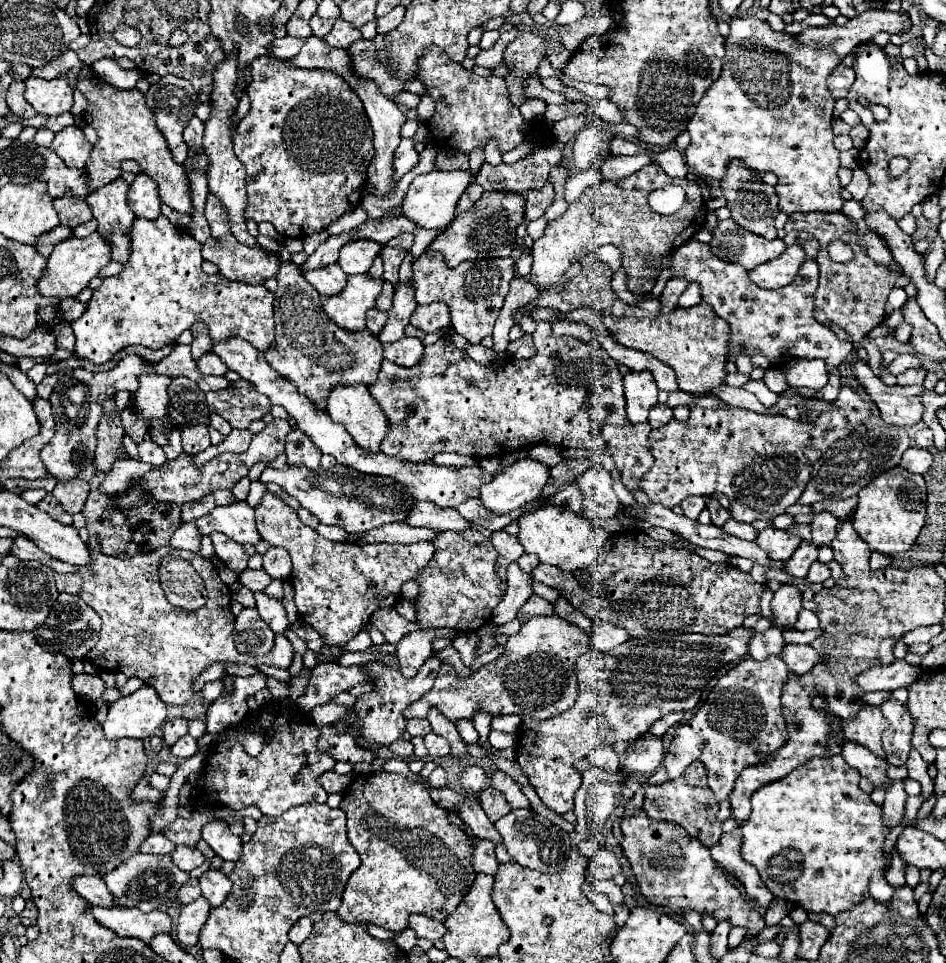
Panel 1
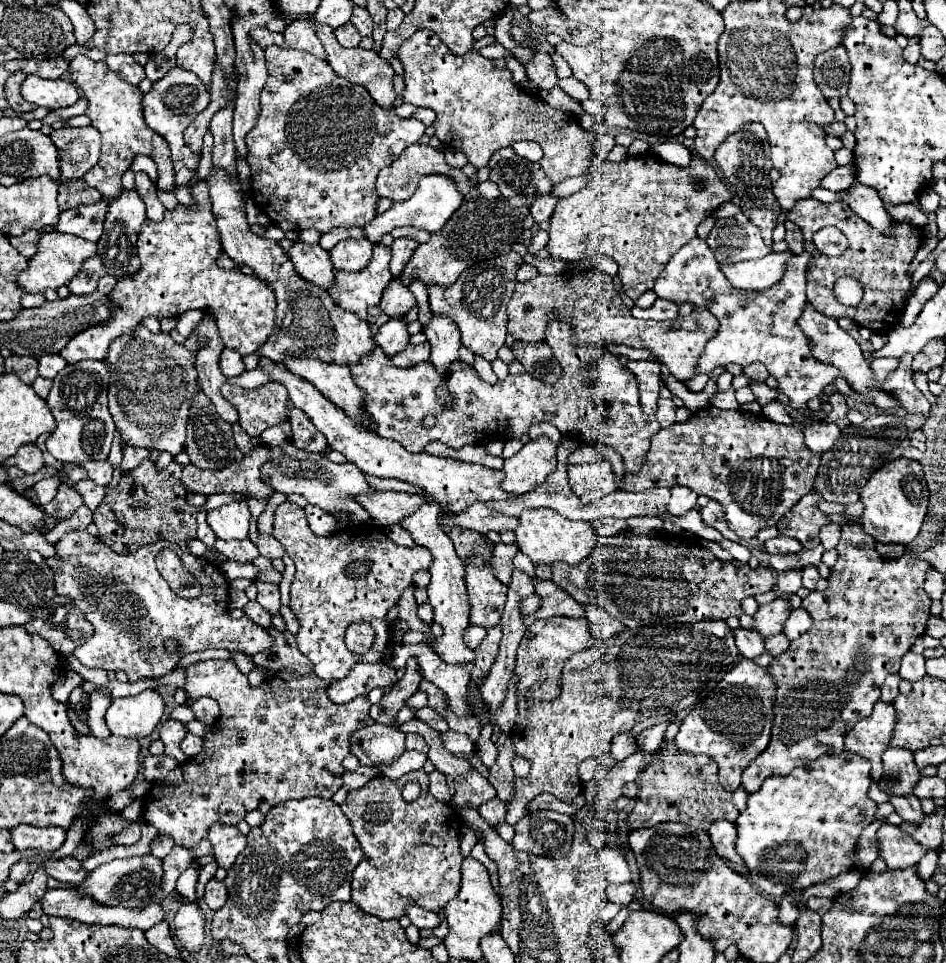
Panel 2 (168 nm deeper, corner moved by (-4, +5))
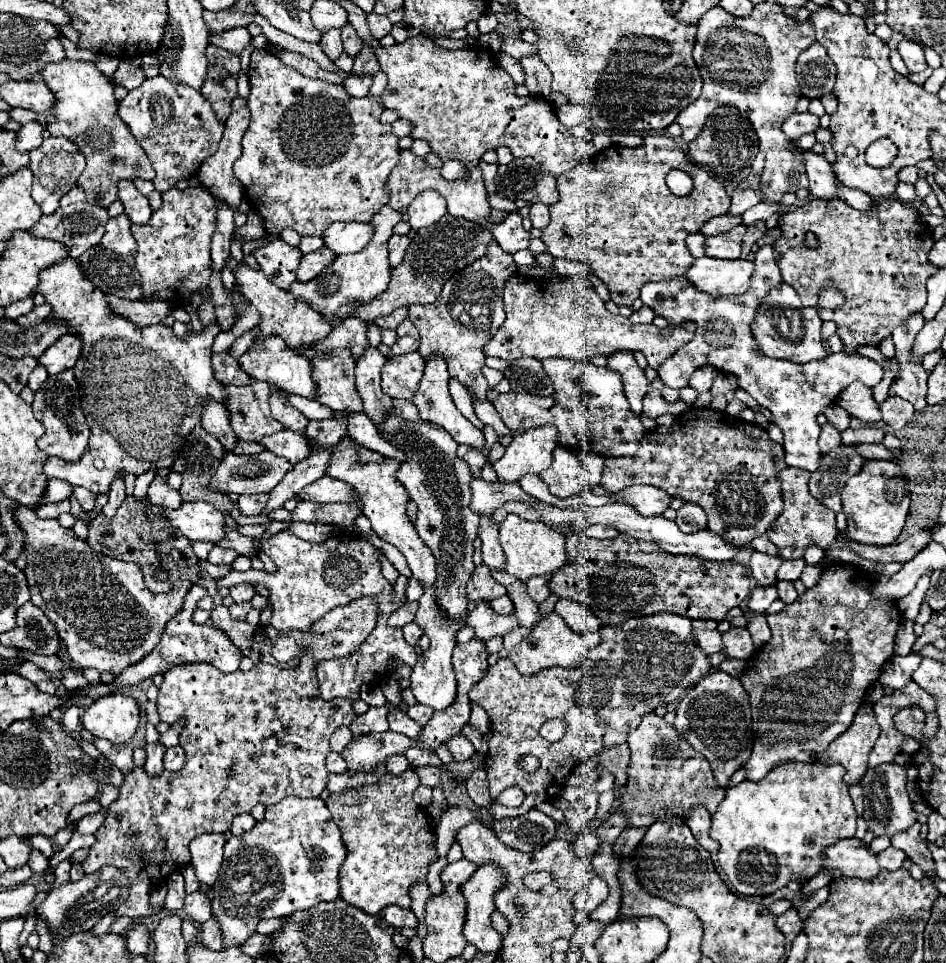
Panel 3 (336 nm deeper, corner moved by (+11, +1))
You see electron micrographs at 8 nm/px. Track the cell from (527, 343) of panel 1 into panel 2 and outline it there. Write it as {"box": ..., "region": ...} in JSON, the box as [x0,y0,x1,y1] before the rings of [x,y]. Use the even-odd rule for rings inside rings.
{"box":[515,343,563,383],"region":[[[515,343],[515,359],[525,367],[527,373],[531,373],[535,379],[541,379],[545,383],[557,383],[561,379],[563,369],[559,367],[557,359],[553,357],[553,351],[545,343]]]}

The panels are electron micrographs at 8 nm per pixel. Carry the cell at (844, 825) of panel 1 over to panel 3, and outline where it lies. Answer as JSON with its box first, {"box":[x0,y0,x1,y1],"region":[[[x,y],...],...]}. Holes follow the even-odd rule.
{"box":[710,763,856,897],"region":[[[786,763],[772,769],[768,777],[758,783],[742,781],[736,787],[728,787],[724,801],[720,803],[720,811],[712,815],[710,837],[720,845],[718,863],[736,893],[746,897],[770,895],[776,889],[786,887],[790,881],[804,885],[820,873],[820,863],[824,863],[820,855],[824,855],[824,847],[832,847],[844,837],[854,837],[856,817],[848,785],[844,783],[844,767]]]}

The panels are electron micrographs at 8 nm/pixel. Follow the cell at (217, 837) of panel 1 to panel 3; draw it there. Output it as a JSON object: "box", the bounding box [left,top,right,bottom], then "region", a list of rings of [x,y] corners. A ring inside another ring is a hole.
{"box":[190,833,226,885],"region":[[[202,833],[190,843],[192,865],[196,869],[196,877],[204,885],[212,885],[218,877],[222,855],[224,855],[226,837],[222,833]]]}

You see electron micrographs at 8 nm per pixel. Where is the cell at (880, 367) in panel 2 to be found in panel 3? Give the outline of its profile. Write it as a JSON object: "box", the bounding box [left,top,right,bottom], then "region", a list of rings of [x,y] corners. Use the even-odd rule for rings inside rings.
{"box":[836,383,882,421],"region":[[[852,383],[848,385],[836,399],[836,403],[846,409],[850,415],[862,419],[862,421],[880,421],[882,413],[872,397],[872,389],[864,387],[864,383]]]}

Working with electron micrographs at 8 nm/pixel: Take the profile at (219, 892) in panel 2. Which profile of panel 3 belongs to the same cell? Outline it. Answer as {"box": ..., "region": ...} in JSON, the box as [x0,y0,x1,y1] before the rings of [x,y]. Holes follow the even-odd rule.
{"box":[184,891,212,923],"region":[[[194,891],[194,893],[186,895],[184,911],[194,923],[204,923],[204,921],[208,921],[212,917],[212,913],[210,913],[210,899],[202,891]]]}

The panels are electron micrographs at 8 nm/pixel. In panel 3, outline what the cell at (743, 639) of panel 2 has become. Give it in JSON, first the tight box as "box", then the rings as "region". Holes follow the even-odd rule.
{"box":[694,631,724,655],"region":[[[694,631],[694,637],[696,637],[696,641],[698,641],[698,645],[704,649],[704,653],[708,653],[708,655],[712,655],[712,653],[718,653],[720,651],[720,647],[724,647],[722,645],[722,633],[720,631]]]}

